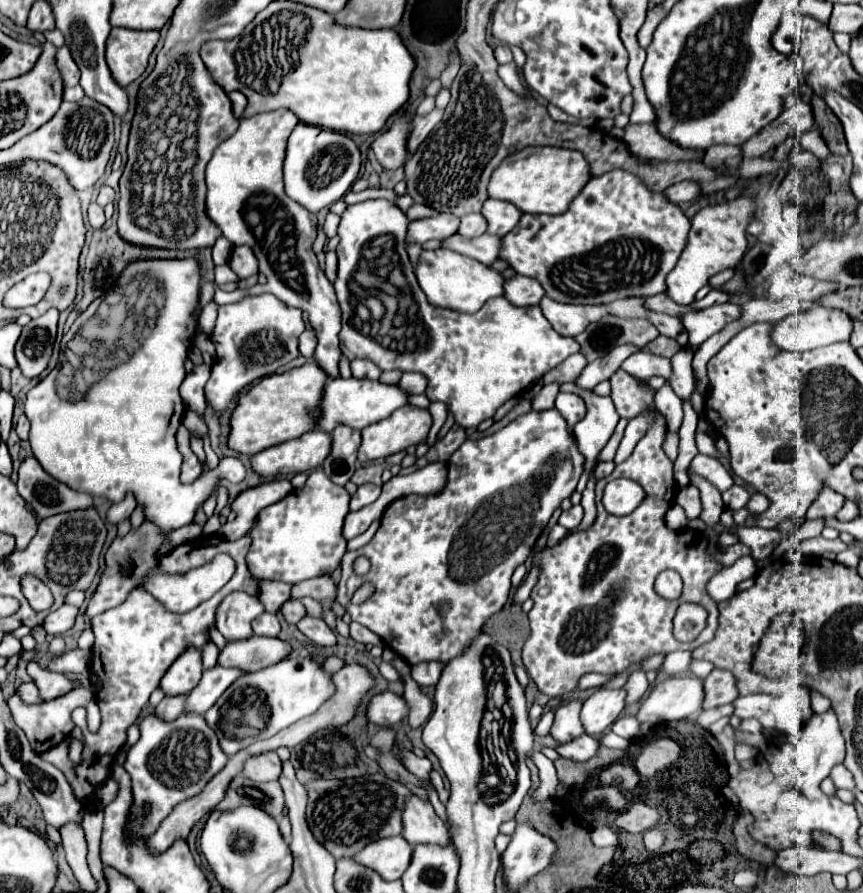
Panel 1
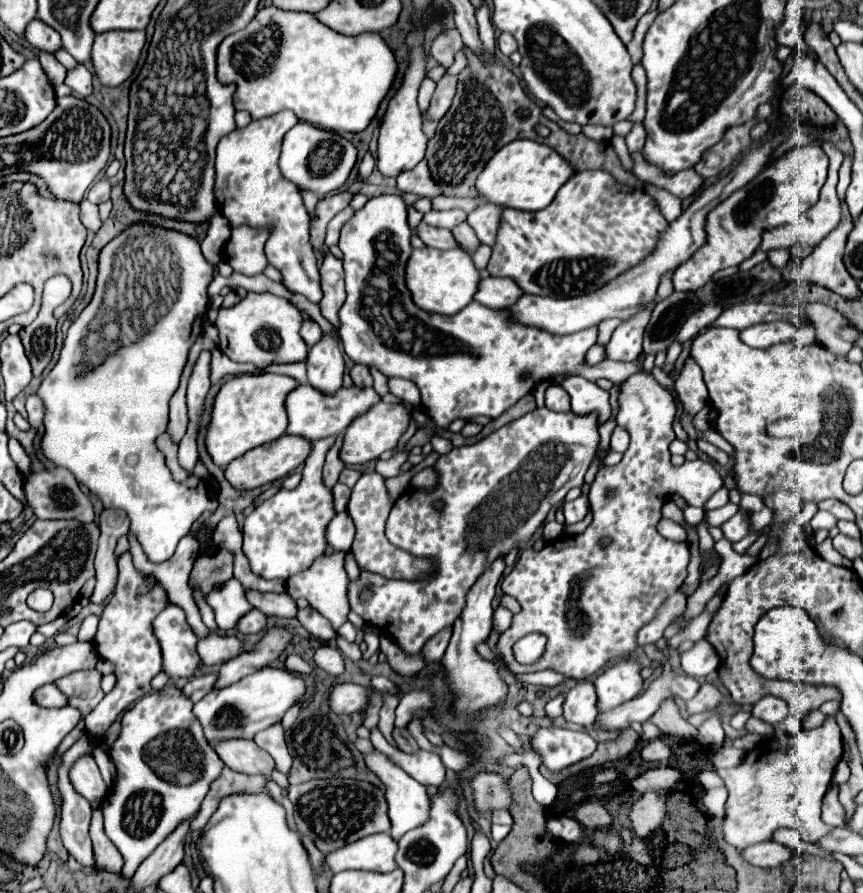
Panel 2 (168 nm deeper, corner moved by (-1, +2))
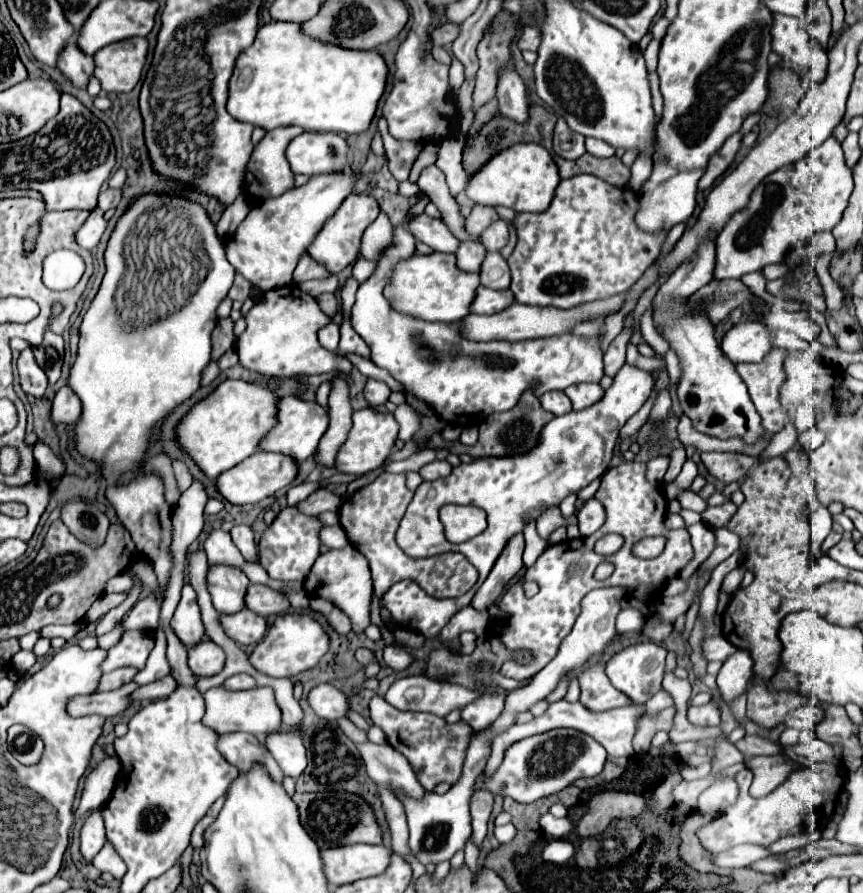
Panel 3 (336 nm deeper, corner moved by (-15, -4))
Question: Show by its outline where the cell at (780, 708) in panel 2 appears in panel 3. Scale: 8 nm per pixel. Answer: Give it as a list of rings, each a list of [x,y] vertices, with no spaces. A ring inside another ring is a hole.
[[[804,704],[798,710],[790,712],[784,720],[788,728],[798,728],[798,730],[812,730],[820,720],[824,718],[824,712],[816,704]]]

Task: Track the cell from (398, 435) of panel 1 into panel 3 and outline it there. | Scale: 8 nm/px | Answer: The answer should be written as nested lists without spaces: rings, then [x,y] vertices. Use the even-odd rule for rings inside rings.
[[[370,406],[356,410],[352,414],[352,428],[348,432],[348,438],[344,446],[340,446],[340,450],[336,452],[334,468],[346,474],[366,474],[380,468],[386,462],[390,450],[394,448],[396,436],[398,436],[398,424],[392,414],[382,414]]]

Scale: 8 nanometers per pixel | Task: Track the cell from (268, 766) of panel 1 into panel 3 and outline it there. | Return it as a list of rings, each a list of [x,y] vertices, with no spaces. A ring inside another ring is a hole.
[[[222,734],[218,736],[216,748],[240,772],[246,772],[254,762],[262,762],[266,752],[264,744],[252,734]]]

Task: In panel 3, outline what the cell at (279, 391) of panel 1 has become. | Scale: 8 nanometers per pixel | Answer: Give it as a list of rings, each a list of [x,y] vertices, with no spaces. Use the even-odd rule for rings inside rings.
[[[224,380],[180,418],[176,442],[208,478],[216,478],[258,450],[258,442],[276,424],[276,404],[278,398],[256,382]]]

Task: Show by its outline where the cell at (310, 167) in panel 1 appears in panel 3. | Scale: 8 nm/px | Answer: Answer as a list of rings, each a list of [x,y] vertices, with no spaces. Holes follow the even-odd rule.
[[[302,132],[286,148],[286,160],[294,174],[326,174],[350,164],[348,144],[334,132]]]

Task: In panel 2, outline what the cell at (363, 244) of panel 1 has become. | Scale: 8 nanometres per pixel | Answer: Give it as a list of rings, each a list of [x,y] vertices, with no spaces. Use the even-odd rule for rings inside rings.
[[[376,196],[370,198],[354,216],[344,224],[338,248],[342,250],[344,272],[346,272],[346,302],[338,312],[340,318],[340,338],[344,352],[352,362],[372,366],[386,374],[388,378],[406,378],[416,382],[422,394],[422,408],[434,420],[434,424],[446,430],[454,420],[470,420],[476,416],[492,416],[498,418],[506,408],[514,406],[526,392],[532,392],[536,384],[544,380],[552,380],[558,374],[578,374],[588,380],[608,378],[614,384],[622,384],[632,374],[642,370],[644,354],[632,362],[612,362],[604,360],[594,368],[584,364],[584,354],[590,346],[596,344],[598,330],[596,326],[586,328],[582,332],[558,336],[546,330],[516,324],[512,320],[510,310],[492,310],[484,304],[472,302],[464,310],[454,316],[430,314],[418,308],[410,296],[406,286],[406,264],[412,252],[410,246],[410,226],[406,222],[406,202],[402,196]]]

